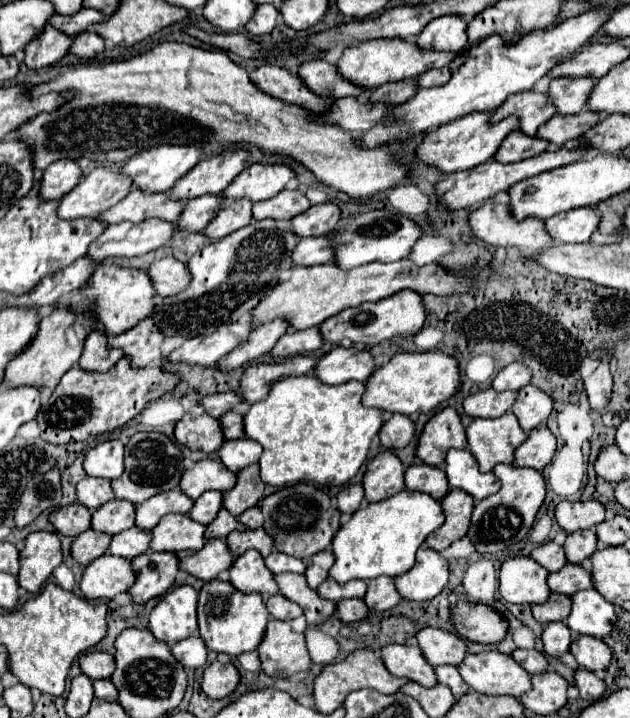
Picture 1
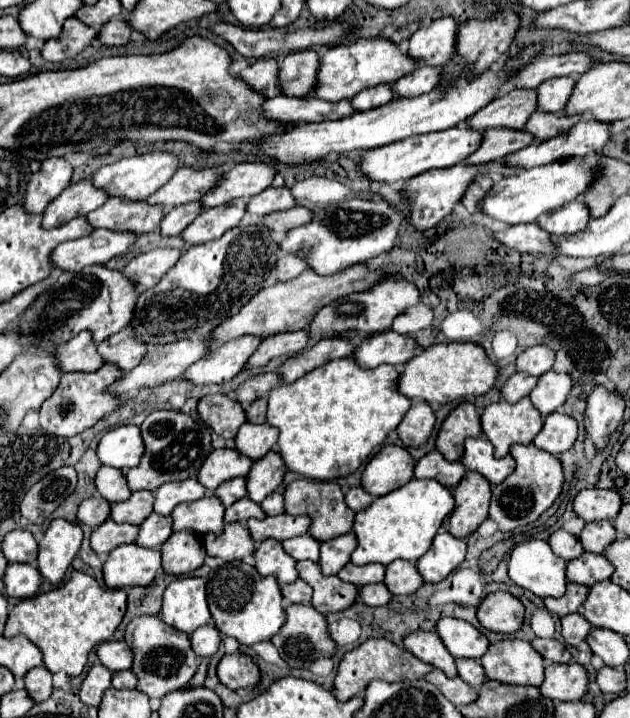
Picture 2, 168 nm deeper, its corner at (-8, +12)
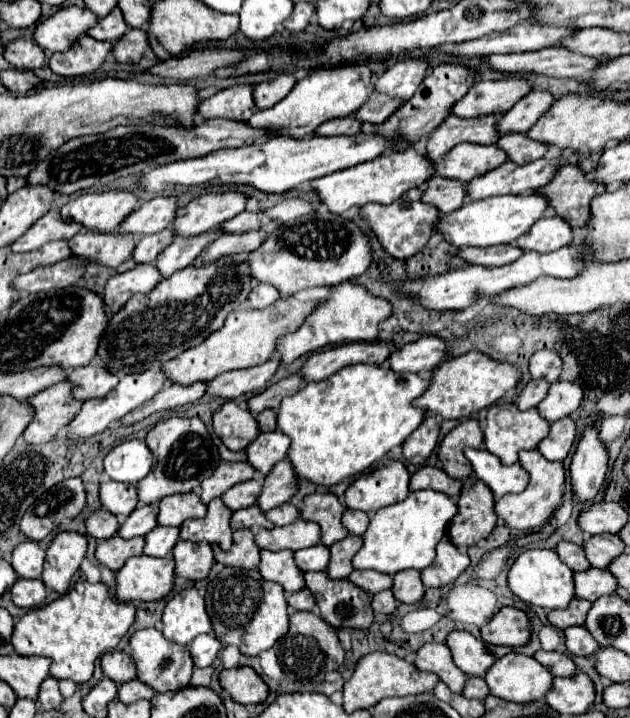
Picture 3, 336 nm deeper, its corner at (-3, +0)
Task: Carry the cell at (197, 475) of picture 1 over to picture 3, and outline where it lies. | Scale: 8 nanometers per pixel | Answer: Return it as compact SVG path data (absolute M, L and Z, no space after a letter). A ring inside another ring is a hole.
M222 462L210 478L200 484L200 500L208 504L212 498L222 496L228 488L240 482L248 482L254 476L254 468L248 462Z

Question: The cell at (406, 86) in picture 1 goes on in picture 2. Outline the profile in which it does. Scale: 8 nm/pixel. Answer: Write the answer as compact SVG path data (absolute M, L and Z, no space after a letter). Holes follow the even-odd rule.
M379 84L375 88L367 88L365 92L359 92L359 96L351 100L351 106L355 108L355 112L365 112L371 108L379 108L391 100L393 100L391 84Z

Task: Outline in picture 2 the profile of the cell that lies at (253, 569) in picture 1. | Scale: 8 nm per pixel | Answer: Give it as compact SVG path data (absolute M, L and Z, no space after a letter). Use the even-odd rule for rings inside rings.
M265 540L255 550L255 566L263 576L275 576L281 584L295 582L299 578L295 558L289 556L279 540Z

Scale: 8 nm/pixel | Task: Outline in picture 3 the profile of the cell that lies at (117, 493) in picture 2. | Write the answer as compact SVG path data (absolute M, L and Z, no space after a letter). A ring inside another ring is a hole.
M106 480L100 484L100 502L108 512L116 516L128 516L138 504L136 488L134 484Z

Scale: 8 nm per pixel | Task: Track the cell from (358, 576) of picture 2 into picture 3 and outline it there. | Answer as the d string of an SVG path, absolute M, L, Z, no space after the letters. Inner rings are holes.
M354 570L348 576L348 580L352 584L356 584L358 588L370 592L370 594L376 594L376 592L382 592L386 588L392 588L392 576L376 572L376 570Z

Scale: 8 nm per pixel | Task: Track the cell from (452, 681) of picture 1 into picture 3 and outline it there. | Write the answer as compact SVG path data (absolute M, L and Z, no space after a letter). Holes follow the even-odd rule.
M470 676L464 684L464 696L466 698L478 698L478 700L484 700L486 696L490 694L484 678L476 678L476 676Z

